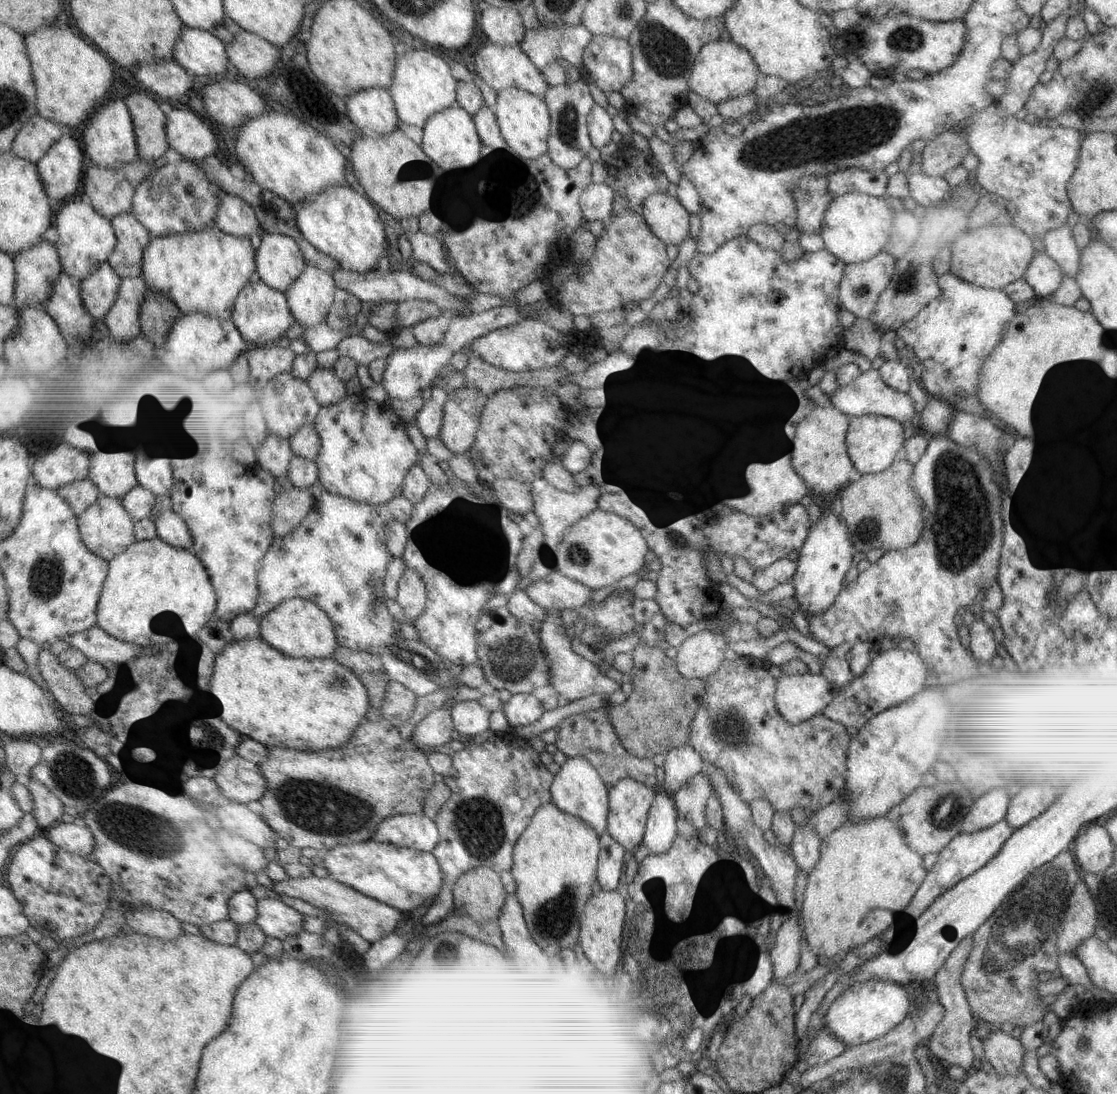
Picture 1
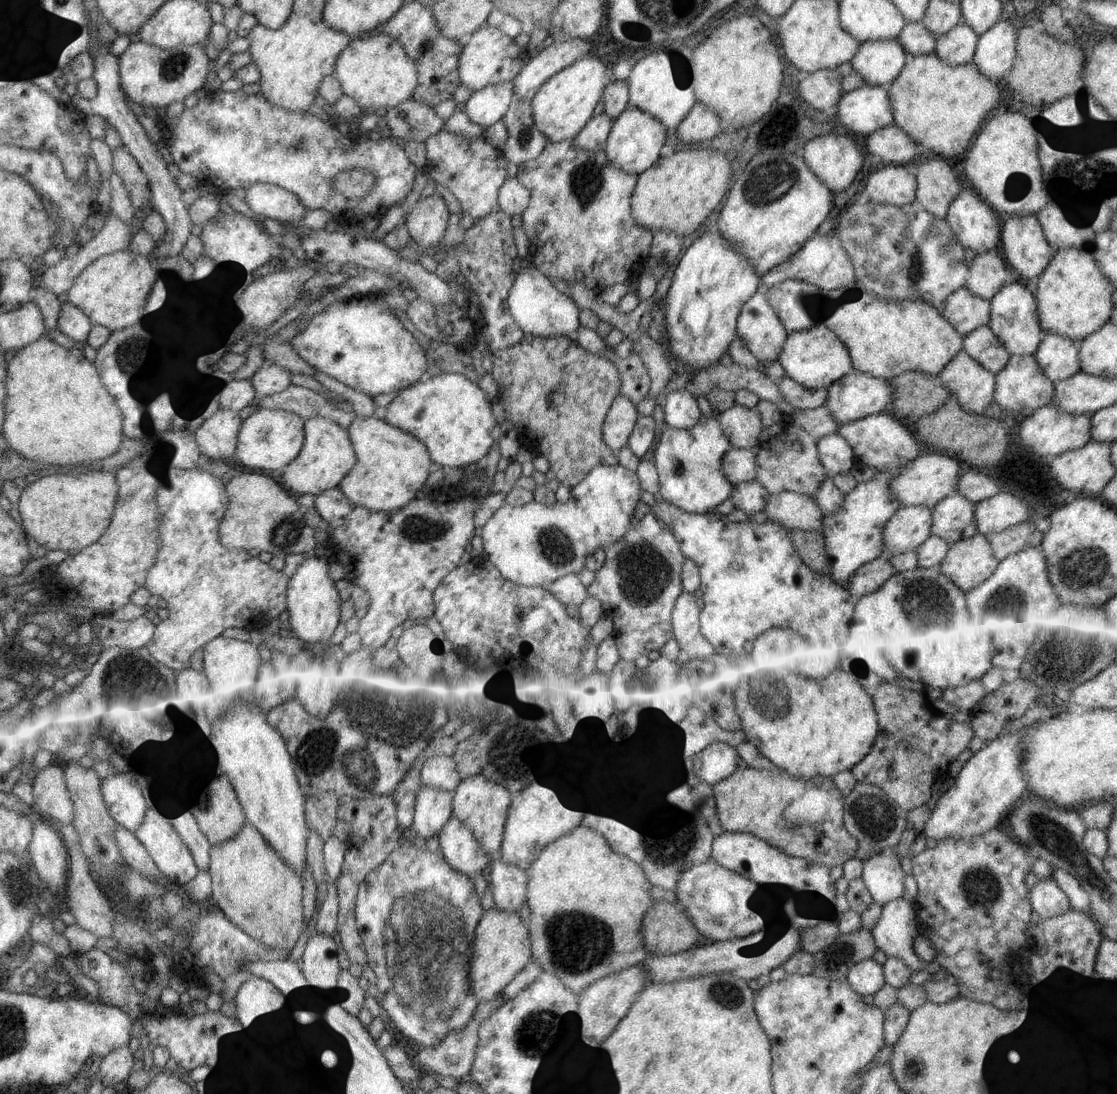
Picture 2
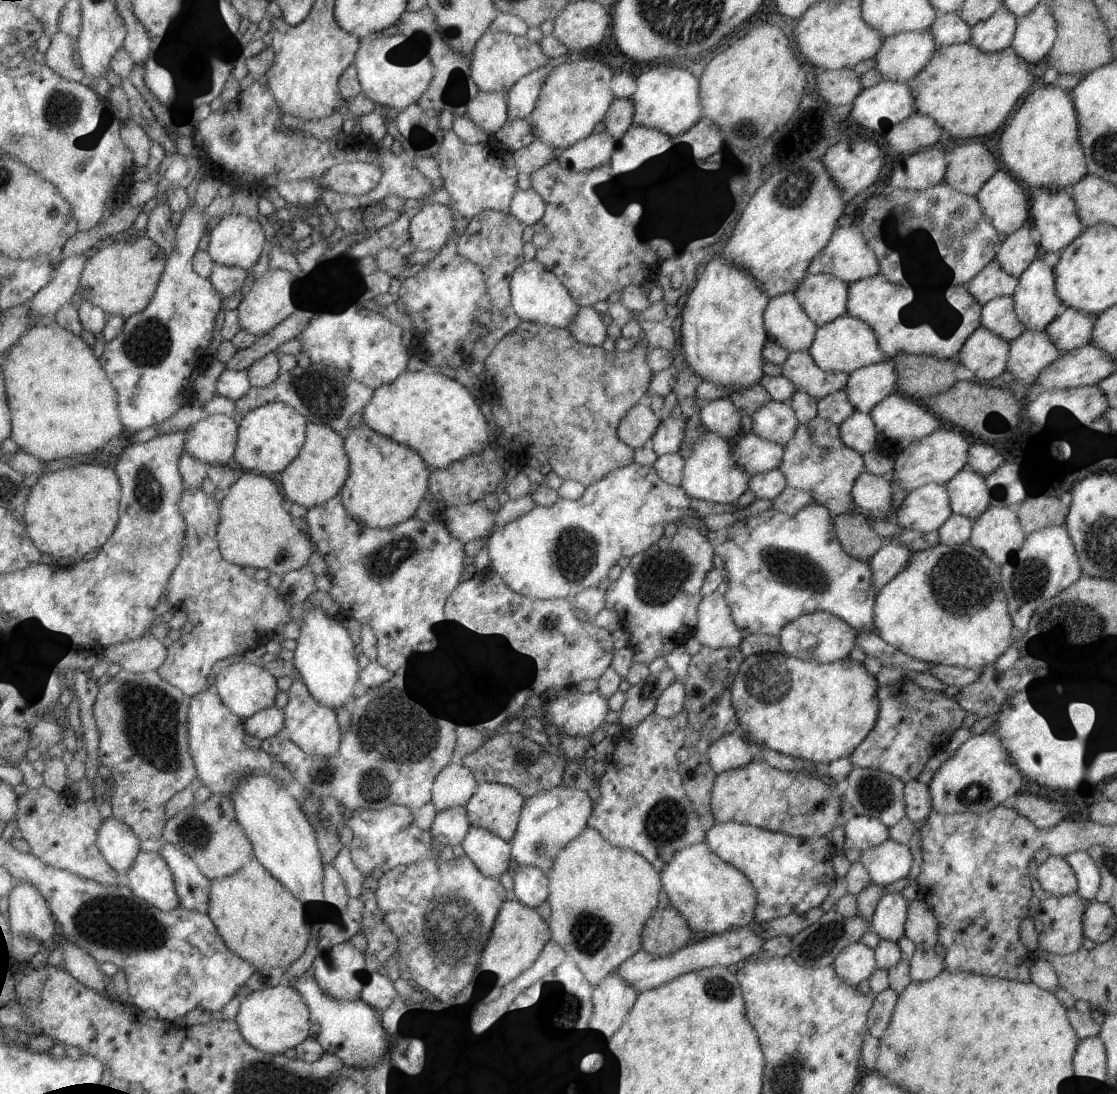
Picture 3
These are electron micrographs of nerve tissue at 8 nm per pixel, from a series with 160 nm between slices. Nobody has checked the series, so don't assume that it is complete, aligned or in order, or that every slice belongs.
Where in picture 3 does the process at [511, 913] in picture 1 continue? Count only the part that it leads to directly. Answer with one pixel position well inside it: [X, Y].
[612, 998]

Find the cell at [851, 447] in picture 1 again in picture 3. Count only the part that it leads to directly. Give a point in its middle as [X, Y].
[268, 438]

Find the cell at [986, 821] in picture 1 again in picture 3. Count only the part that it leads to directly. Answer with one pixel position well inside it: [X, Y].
[192, 888]

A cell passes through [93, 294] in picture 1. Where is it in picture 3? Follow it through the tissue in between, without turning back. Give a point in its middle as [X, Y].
[998, 316]

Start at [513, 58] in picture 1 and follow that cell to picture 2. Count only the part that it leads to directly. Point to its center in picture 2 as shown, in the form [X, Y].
[545, 63]

